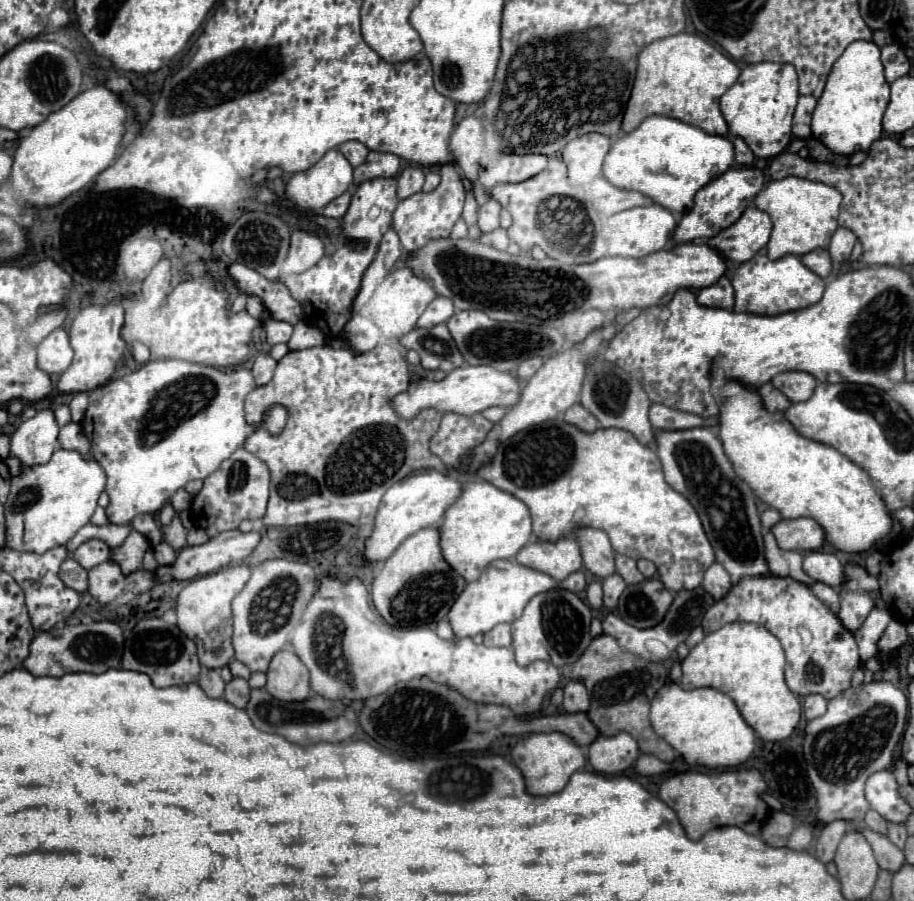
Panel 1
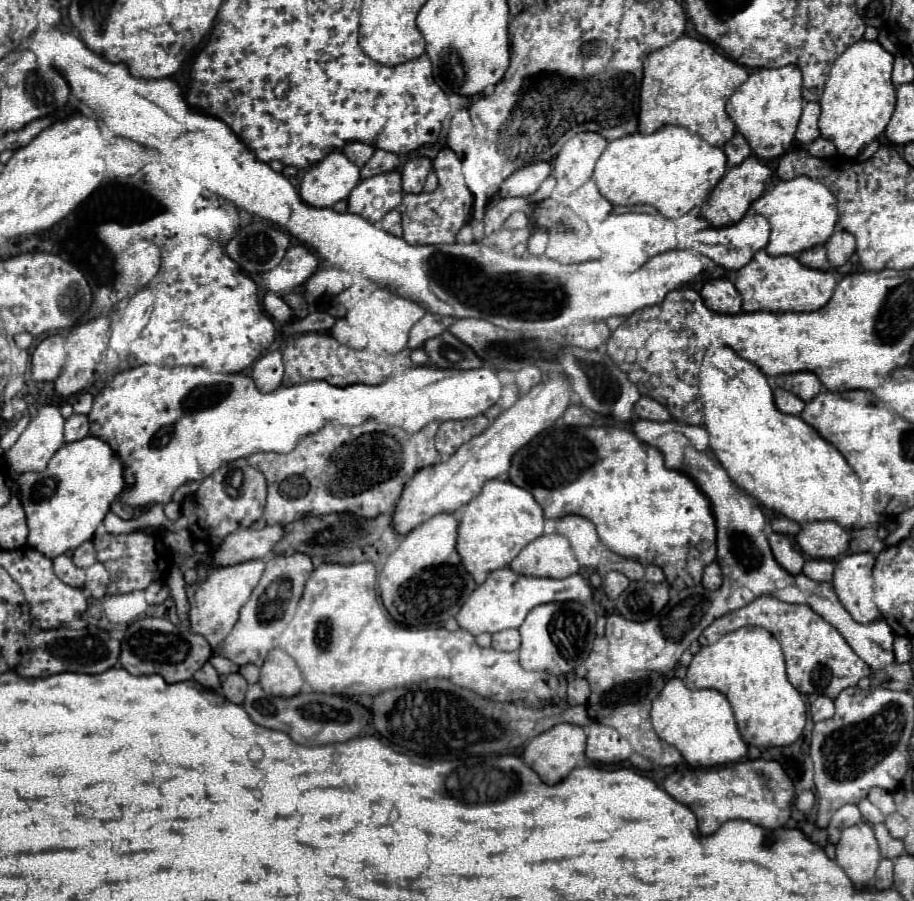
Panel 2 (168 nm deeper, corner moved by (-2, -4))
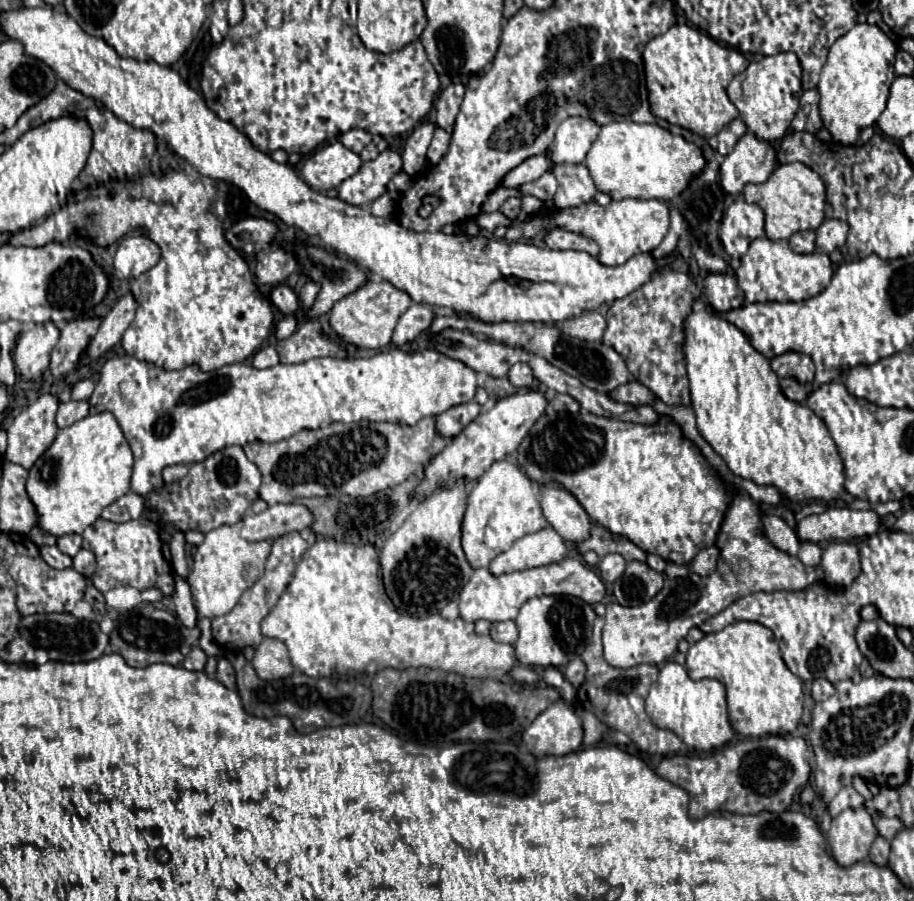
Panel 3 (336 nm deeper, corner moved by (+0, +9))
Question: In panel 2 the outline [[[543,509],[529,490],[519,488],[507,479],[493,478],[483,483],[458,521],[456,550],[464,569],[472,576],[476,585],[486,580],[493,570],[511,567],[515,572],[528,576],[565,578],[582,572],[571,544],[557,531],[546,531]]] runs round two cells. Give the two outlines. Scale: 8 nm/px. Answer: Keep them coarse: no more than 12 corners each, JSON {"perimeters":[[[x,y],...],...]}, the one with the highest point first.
{"perimeters":[[[504,477],[458,521],[456,550],[476,585],[545,533],[543,509]],[[545,531],[511,569],[558,579],[583,568],[567,538]]]}

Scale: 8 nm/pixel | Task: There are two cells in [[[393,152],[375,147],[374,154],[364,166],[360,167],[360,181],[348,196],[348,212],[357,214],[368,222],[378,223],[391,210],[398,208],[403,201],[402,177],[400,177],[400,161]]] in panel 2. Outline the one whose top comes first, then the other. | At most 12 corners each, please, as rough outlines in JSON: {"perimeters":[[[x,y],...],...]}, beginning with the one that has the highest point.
{"perimeters":[[[375,147],[360,179],[398,170],[393,152]],[[399,170],[360,179],[348,212],[378,223],[403,201]]]}

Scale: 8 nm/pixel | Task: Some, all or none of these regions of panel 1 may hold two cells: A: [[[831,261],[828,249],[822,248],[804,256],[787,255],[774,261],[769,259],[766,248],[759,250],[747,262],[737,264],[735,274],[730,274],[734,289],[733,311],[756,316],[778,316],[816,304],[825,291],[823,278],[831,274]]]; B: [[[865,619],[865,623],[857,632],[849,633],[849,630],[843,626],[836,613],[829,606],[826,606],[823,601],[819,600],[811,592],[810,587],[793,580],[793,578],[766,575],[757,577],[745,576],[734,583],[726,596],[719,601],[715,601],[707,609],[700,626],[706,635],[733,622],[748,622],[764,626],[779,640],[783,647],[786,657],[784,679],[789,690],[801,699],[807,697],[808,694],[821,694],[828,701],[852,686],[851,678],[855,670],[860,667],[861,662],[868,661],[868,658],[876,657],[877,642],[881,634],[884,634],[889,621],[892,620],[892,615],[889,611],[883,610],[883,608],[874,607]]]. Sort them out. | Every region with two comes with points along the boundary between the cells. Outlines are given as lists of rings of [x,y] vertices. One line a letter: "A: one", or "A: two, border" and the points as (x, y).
A: two, border (801, 256), (800, 259), (822, 278)
B: two, border (854, 633), (853, 636), (861, 661)

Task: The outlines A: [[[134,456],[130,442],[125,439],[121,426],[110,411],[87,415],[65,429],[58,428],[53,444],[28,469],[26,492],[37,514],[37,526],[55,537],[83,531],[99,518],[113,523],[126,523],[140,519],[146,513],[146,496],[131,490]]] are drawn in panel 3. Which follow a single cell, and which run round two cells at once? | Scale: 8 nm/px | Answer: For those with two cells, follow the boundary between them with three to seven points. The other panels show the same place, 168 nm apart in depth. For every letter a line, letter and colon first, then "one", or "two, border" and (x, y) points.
A: two, border (130, 490), (111, 502), (100, 513), (100, 517)

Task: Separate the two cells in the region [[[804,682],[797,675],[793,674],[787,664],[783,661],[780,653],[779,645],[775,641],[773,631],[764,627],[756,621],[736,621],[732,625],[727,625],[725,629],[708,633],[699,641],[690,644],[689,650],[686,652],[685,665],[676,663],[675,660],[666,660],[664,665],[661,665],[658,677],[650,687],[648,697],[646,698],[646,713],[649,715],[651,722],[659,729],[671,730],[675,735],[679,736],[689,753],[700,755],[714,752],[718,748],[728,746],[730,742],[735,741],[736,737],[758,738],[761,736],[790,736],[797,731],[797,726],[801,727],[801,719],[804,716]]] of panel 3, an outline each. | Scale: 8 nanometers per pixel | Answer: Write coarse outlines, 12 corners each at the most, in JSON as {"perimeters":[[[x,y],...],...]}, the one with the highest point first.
{"perimeters":[[[736,621],[690,644],[737,737],[790,736],[804,682],[773,631]],[[661,665],[646,698],[659,729],[689,753],[735,741],[726,689]]]}

